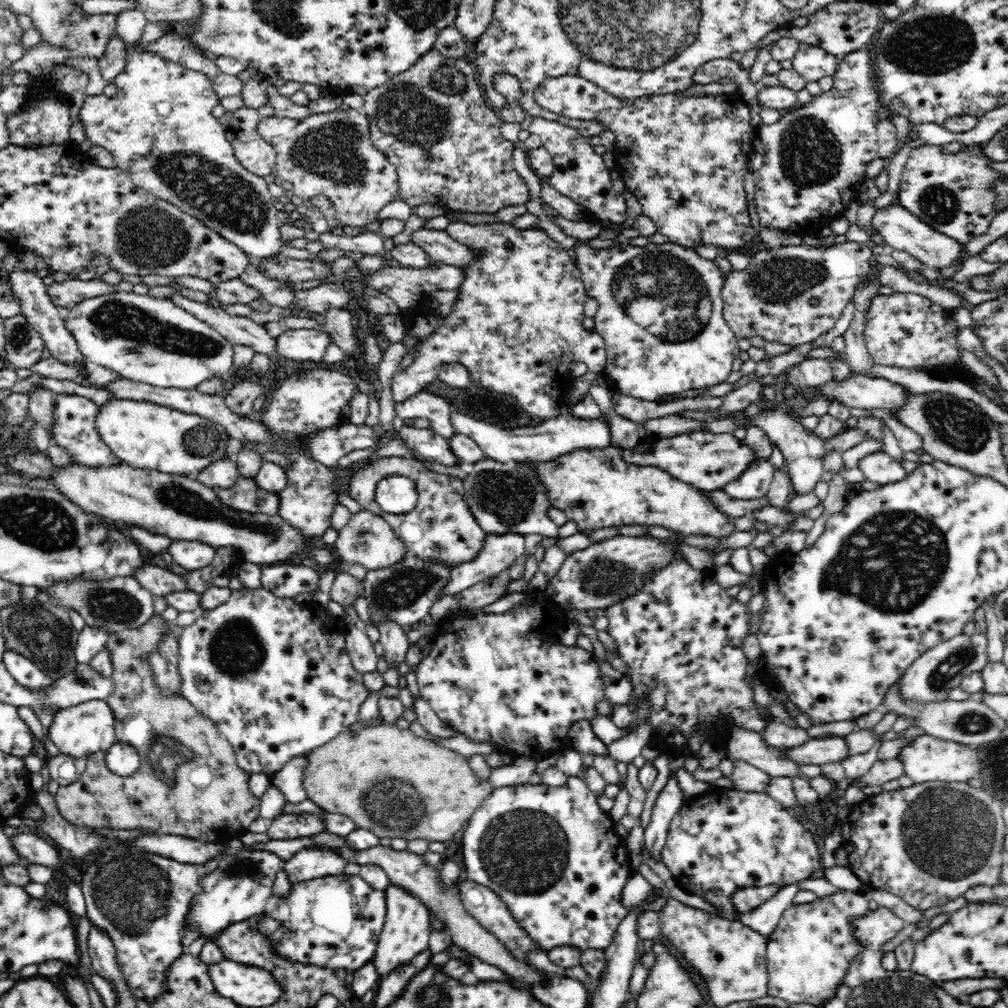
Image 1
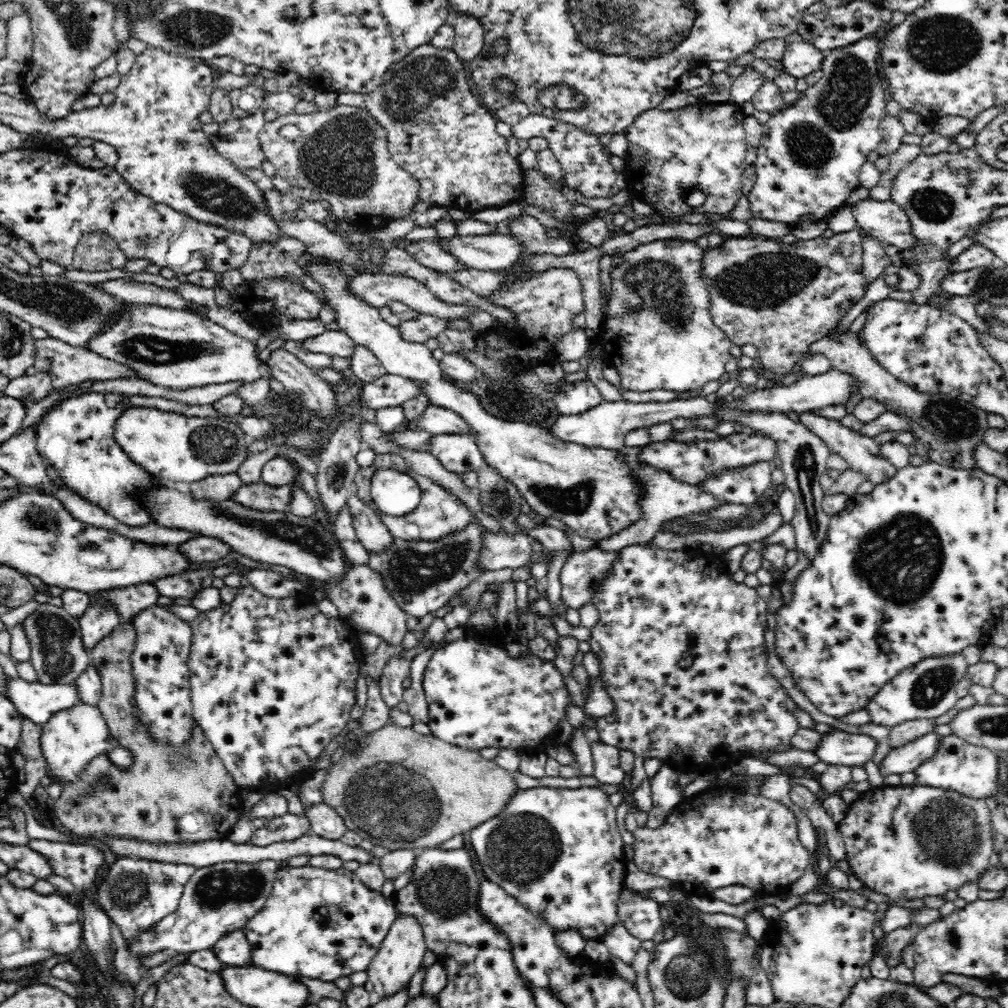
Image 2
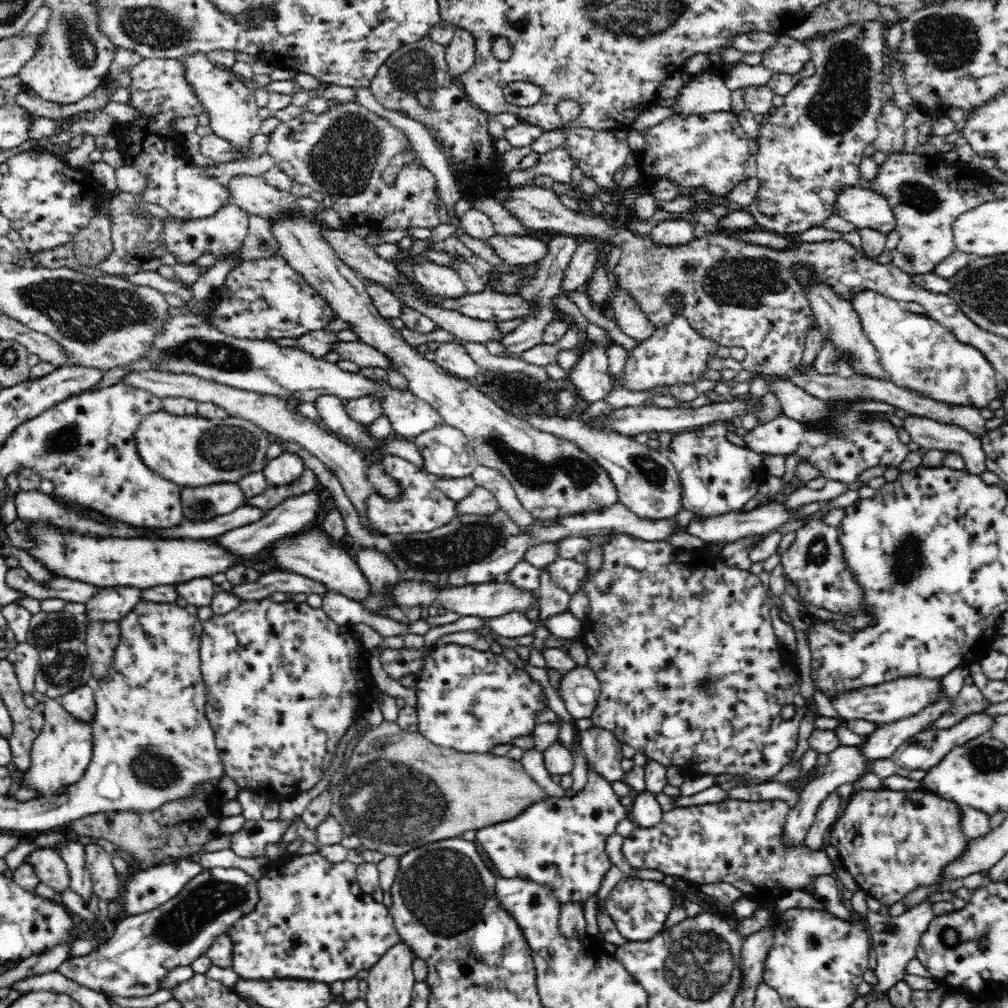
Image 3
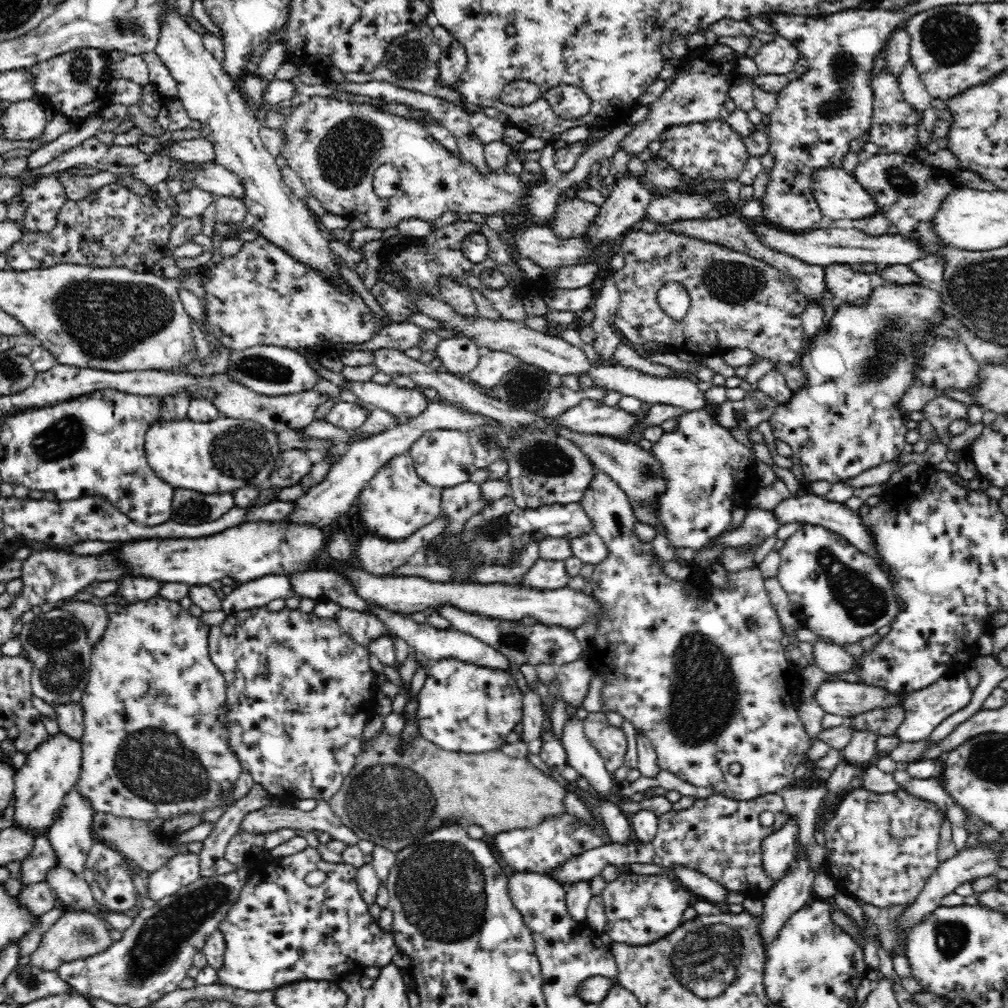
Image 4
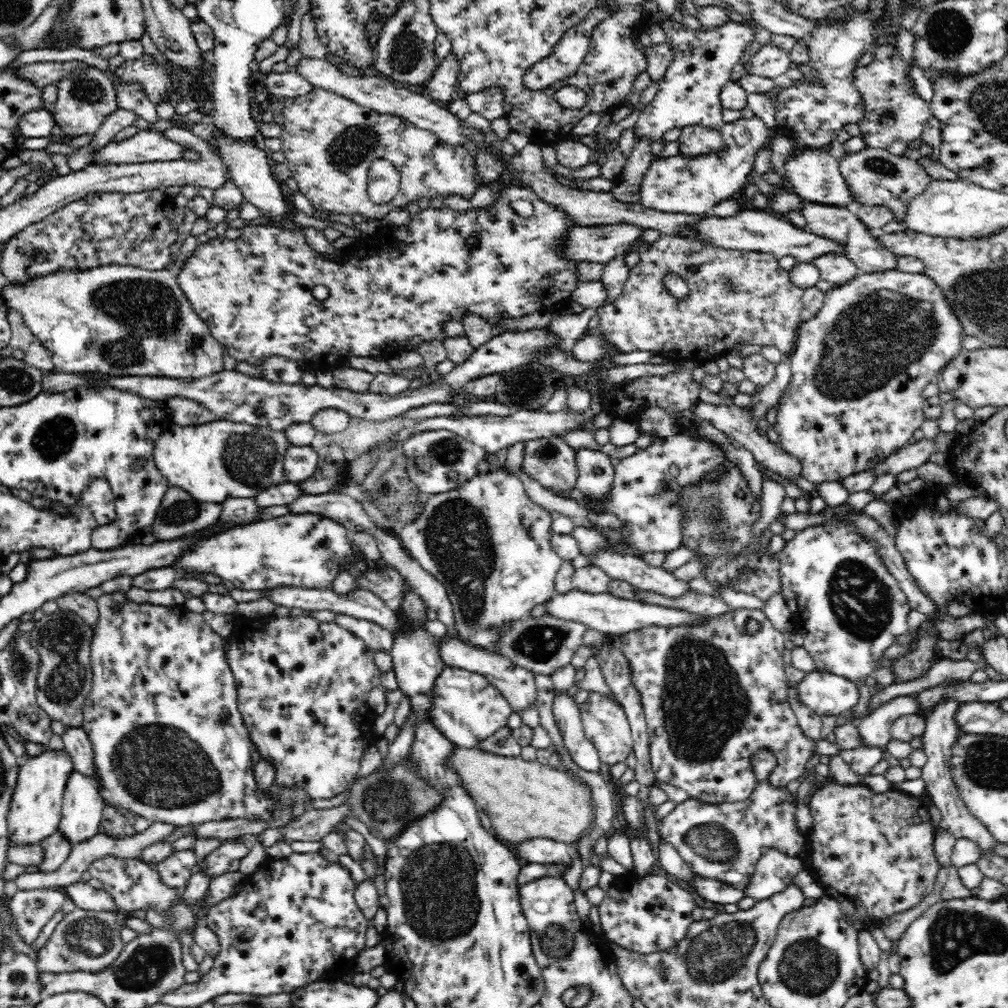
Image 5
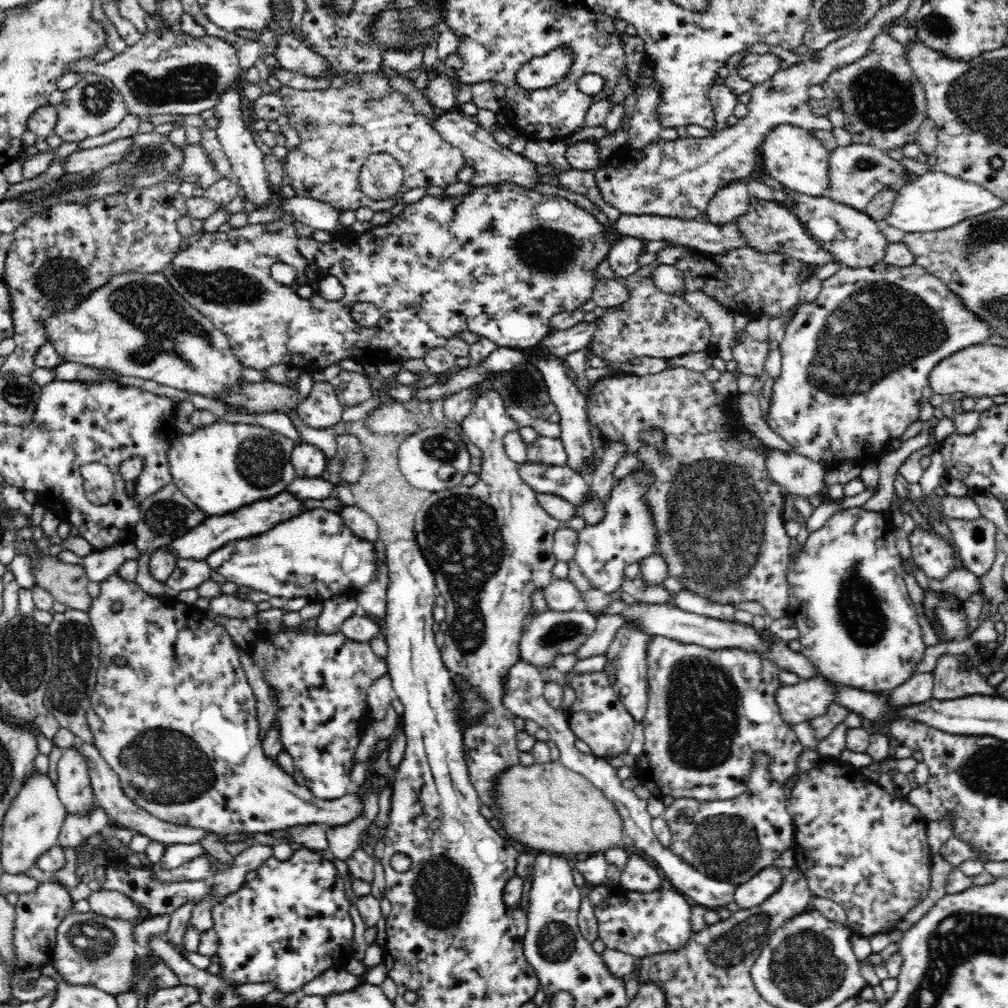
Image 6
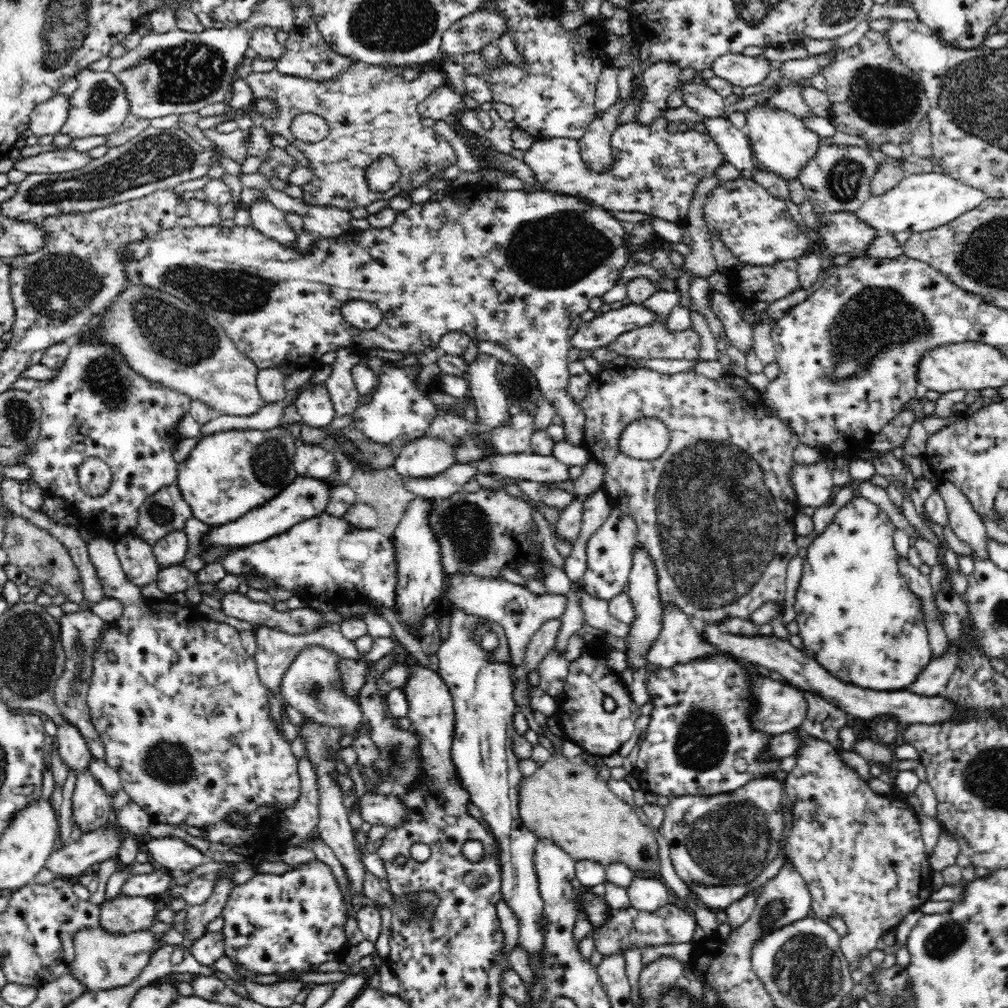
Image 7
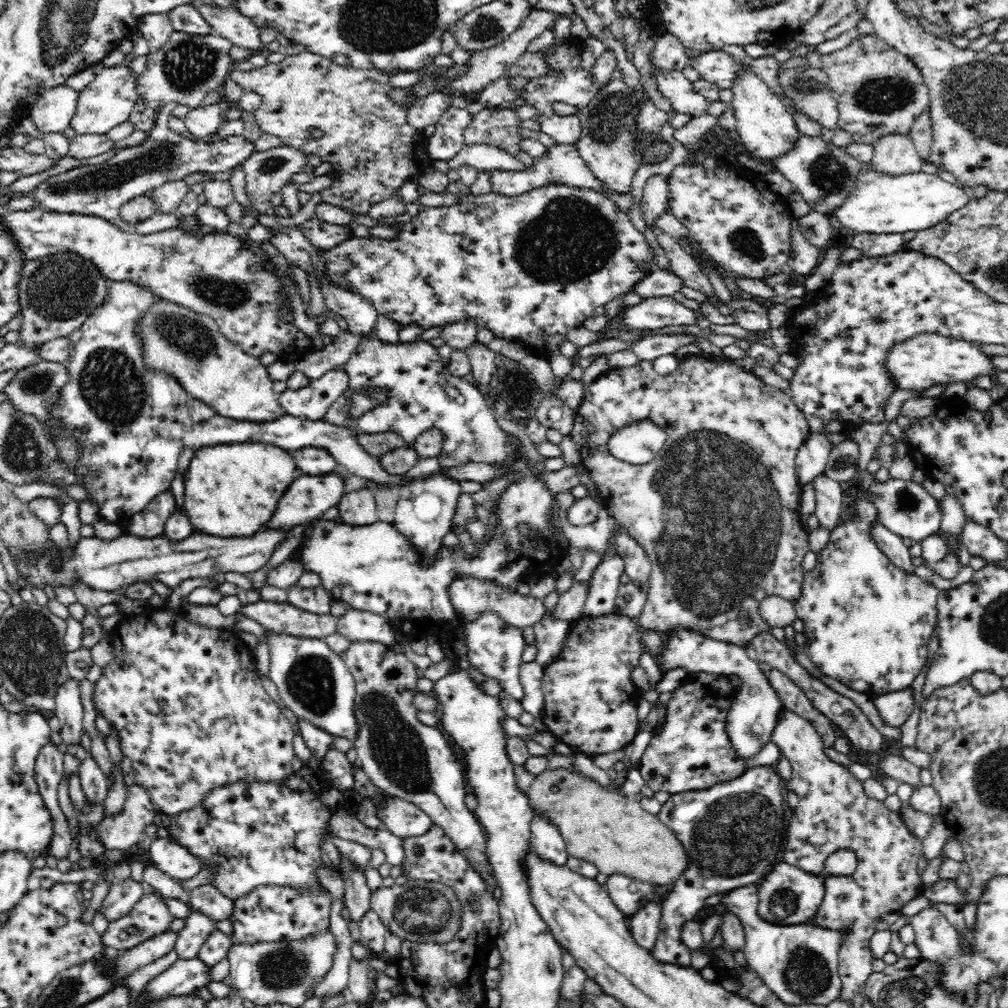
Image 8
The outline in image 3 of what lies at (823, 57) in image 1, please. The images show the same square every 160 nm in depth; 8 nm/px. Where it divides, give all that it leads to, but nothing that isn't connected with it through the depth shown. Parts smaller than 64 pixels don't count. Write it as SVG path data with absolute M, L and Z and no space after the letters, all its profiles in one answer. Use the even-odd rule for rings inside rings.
M788 34L778 36L772 46L759 53L760 65L774 73L796 74L810 60L810 51L802 41Z

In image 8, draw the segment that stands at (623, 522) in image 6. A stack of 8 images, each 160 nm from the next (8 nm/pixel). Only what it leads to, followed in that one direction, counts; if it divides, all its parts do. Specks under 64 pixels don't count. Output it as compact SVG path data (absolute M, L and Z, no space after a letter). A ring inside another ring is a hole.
M614 550L604 555L603 562L594 570L589 579L591 585L587 594L583 614L600 616L614 611L614 602L620 586L620 576L625 572L622 557Z

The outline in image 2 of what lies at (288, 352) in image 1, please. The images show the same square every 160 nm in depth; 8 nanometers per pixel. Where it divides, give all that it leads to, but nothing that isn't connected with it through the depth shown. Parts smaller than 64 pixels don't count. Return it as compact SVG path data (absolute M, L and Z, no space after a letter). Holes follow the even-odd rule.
M342 330L324 331L315 337L308 337L303 342L310 352L322 352L328 356L340 356L350 359L356 352L357 344Z

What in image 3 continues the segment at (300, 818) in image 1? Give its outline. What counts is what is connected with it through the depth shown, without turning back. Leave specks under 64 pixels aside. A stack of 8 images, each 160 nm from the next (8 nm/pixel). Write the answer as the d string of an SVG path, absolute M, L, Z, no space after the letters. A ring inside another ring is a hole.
M281 819L244 820L240 830L229 836L229 849L242 858L256 858L264 855L268 844L281 842L282 834L289 824Z

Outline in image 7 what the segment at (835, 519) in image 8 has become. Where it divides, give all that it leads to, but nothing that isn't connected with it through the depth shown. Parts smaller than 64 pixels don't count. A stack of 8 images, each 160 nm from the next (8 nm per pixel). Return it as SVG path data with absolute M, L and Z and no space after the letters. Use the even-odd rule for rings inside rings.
M832 460L812 465L795 464L791 468L791 481L801 508L830 505L837 487L833 483Z

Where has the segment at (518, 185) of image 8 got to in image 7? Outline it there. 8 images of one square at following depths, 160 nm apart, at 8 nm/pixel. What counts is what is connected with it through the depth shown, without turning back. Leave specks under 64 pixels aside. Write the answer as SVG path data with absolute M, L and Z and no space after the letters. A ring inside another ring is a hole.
M632 78L629 100L633 101L635 112L633 118L617 126L612 133L611 150L615 163L604 174L593 172L580 156L580 144L573 138L546 138L536 139L528 152L524 154L523 162L532 170L536 179L536 188L541 187L540 192L558 193L562 195L574 195L580 198L596 202L596 205L606 211L638 212L644 215L668 220L668 222L681 222L688 215L696 185L704 177L716 176L716 170L725 162L725 157L718 150L712 137L704 130L694 127L686 132L667 130L667 120L662 114L658 114L652 122L640 122L637 114L645 97L645 87L637 84Z

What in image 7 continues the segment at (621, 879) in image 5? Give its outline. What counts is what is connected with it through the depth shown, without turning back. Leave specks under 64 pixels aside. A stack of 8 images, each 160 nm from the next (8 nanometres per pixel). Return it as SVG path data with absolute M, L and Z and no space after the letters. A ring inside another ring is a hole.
M668 904L654 913L644 913L628 908L628 910L610 910L608 922L594 934L595 948L600 954L614 954L618 950L625 951L630 944L634 946L658 946L658 944L684 944L694 943L692 936L697 924L694 917L685 909L680 909L675 904Z

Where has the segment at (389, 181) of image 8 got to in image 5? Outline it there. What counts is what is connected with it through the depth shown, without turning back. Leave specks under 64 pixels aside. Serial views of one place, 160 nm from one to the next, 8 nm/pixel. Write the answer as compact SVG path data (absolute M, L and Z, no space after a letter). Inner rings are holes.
M314 87L308 94L304 96L296 96L292 98L285 97L282 99L284 101L283 108L283 118L284 118L284 128L281 128L280 141L282 141L282 153L286 157L284 163L290 171L290 177L296 181L298 185L299 192L302 193L311 203L312 207L316 211L330 211L336 214L343 215L353 215L354 213L360 214L363 217L366 217L368 222L370 219L375 219L376 221L383 221L389 212L398 209L406 209L410 202L421 202L427 203L428 200L436 198L436 196L448 196L450 194L458 194L458 196L470 199L475 192L477 184L480 183L477 179L477 173L475 170L475 155L471 153L470 150L467 150L466 147L454 147L450 144L447 144L442 140L437 134L430 132L426 129L418 128L415 124L412 124L409 120L402 119L400 116L394 114L379 114L376 111L372 111L371 108L356 104L353 100L346 98L335 92L320 88ZM375 159L386 159L396 166L396 169L400 172L400 186L398 194L395 198L387 204L373 204L367 196L367 173L369 172L370 165Z

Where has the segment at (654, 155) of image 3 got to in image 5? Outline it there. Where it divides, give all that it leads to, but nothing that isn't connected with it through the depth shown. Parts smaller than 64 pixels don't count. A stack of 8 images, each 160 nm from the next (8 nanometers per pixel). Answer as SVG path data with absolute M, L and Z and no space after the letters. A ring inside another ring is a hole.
M700 125L683 127L678 142L680 153L686 157L708 155L709 151L720 151L724 148L719 129L709 129Z

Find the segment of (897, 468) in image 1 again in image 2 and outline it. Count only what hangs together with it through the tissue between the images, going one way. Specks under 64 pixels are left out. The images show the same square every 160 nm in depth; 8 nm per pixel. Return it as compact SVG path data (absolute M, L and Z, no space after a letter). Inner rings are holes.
M808 410L808 412L798 413L798 422L806 426L810 433L822 439L822 442L830 449L830 454L838 454L844 458L848 463L848 468L863 472L875 485L888 482L896 474L897 468L882 457L882 453L878 451L878 443L874 442L874 439L854 429L846 428L840 420L819 415L815 410Z

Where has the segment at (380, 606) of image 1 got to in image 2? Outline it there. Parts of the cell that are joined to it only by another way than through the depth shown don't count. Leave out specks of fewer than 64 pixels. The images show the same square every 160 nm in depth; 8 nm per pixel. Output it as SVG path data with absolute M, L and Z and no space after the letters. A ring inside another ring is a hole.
M476 520L468 522L462 530L450 532L438 540L404 540L403 538L392 538L392 544L380 552L368 552L368 566L376 570L383 578L384 584L390 591L397 605L419 620L428 614L435 613L438 608L447 604L448 600L461 592L473 581L480 579L488 570L481 570L478 559L483 547L482 535L484 527Z

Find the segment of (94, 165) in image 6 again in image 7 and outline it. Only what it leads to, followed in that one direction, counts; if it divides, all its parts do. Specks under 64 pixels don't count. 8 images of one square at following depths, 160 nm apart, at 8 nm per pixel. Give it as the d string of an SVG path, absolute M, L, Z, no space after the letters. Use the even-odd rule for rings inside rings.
M59 146L54 152L42 152L36 156L18 158L13 161L13 169L30 174L63 174L80 170L90 162L85 153L80 154L73 148Z

